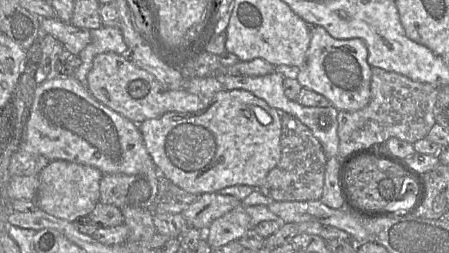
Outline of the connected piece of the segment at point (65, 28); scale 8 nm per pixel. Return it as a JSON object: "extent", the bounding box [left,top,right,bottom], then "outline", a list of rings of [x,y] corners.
{"extent":[40,18,90,55],"outline":[[[41,18],[40,28],[62,43],[73,55],[78,55],[90,42],[90,30],[78,28],[58,18]]]}

